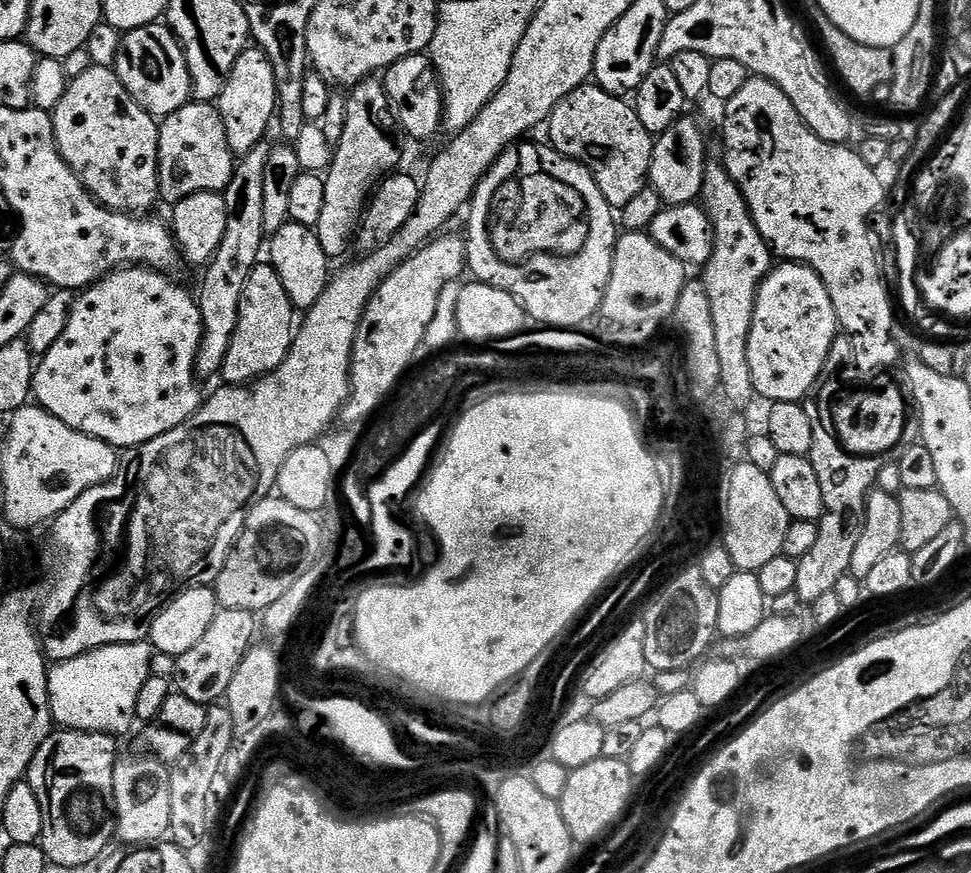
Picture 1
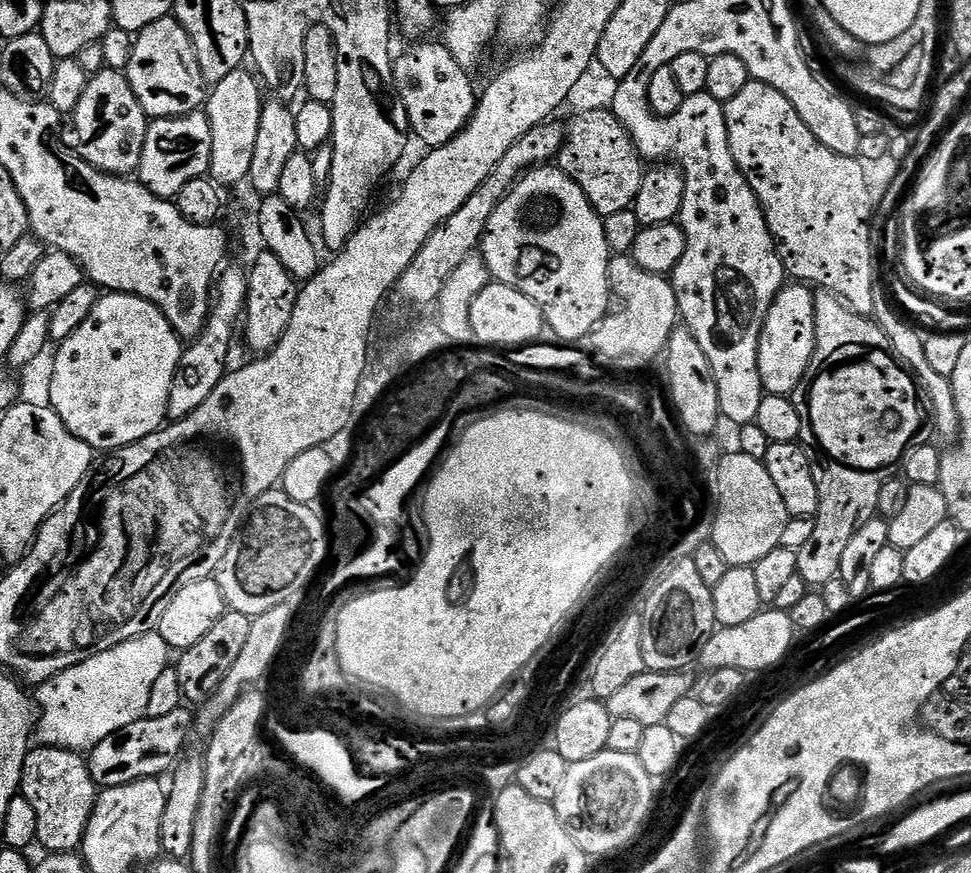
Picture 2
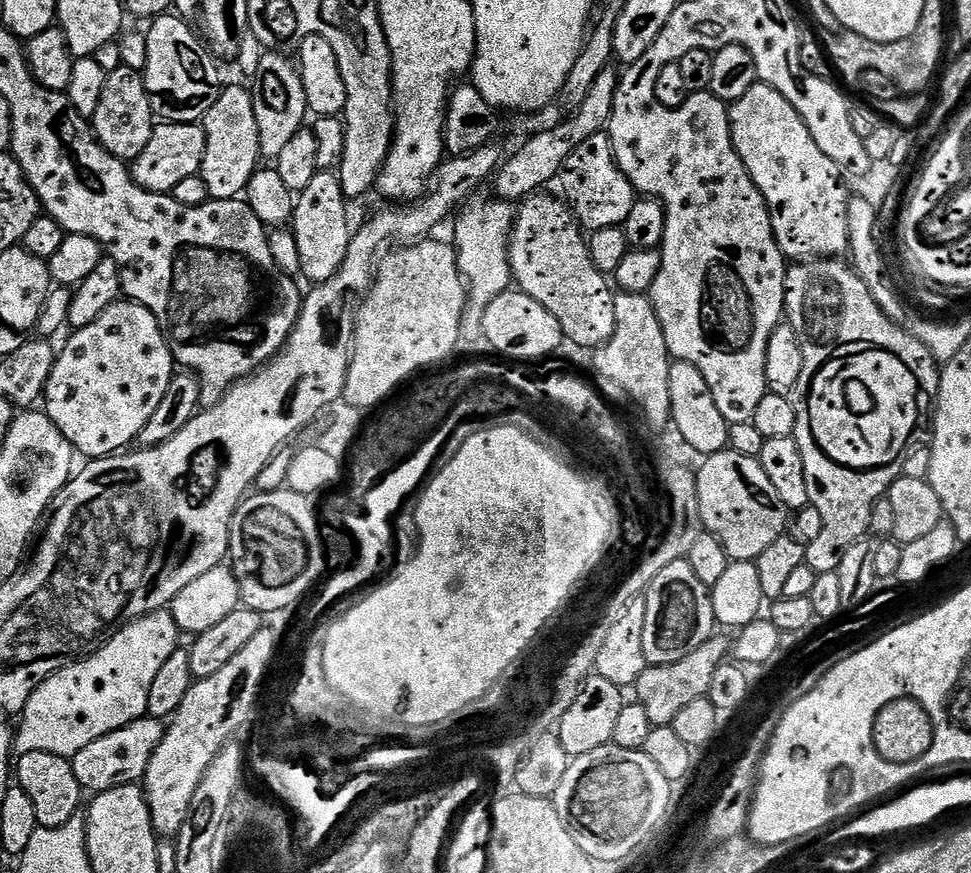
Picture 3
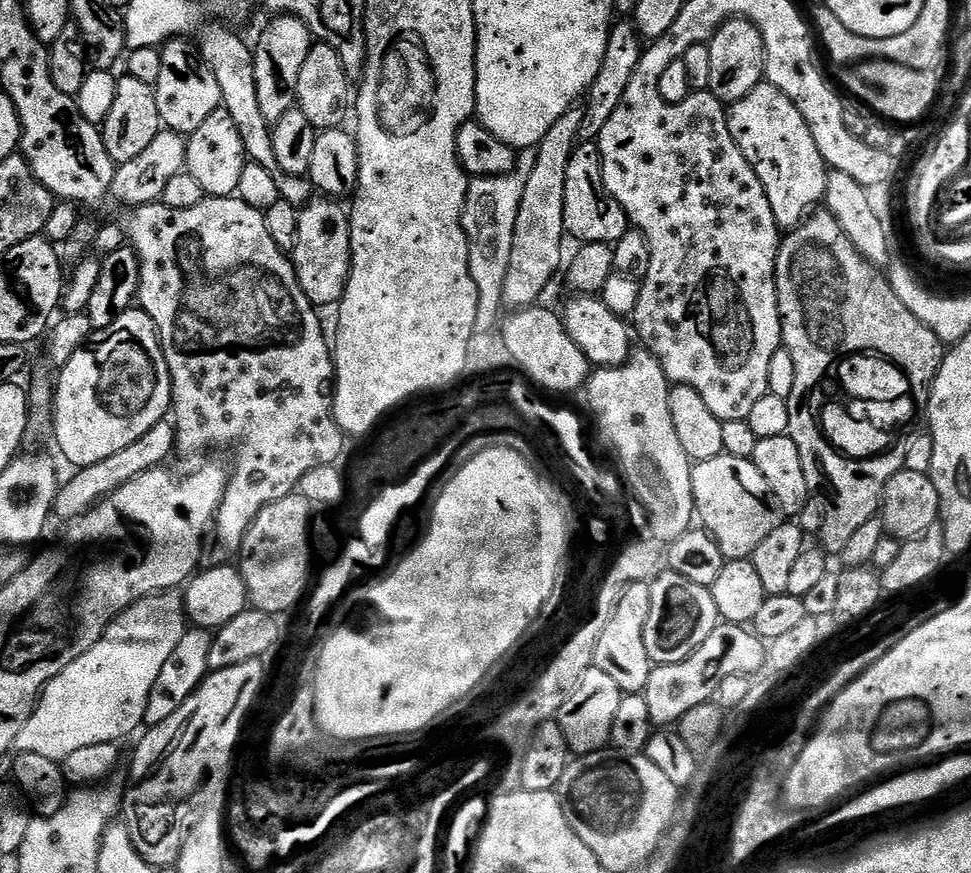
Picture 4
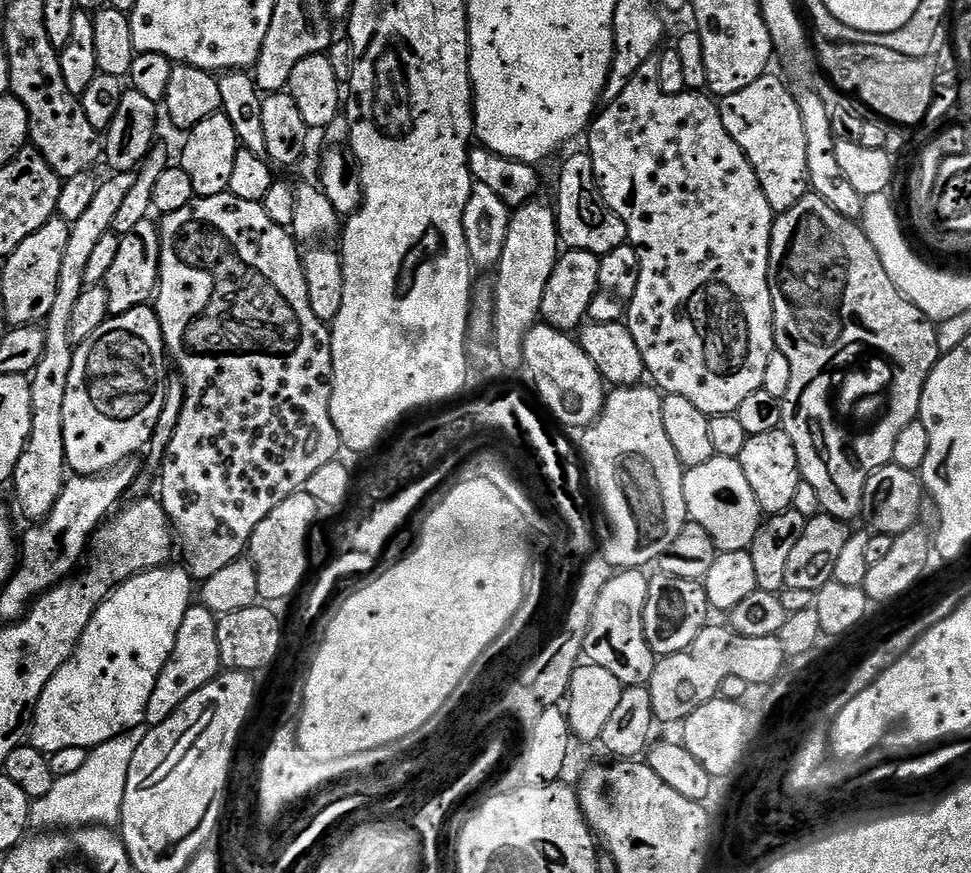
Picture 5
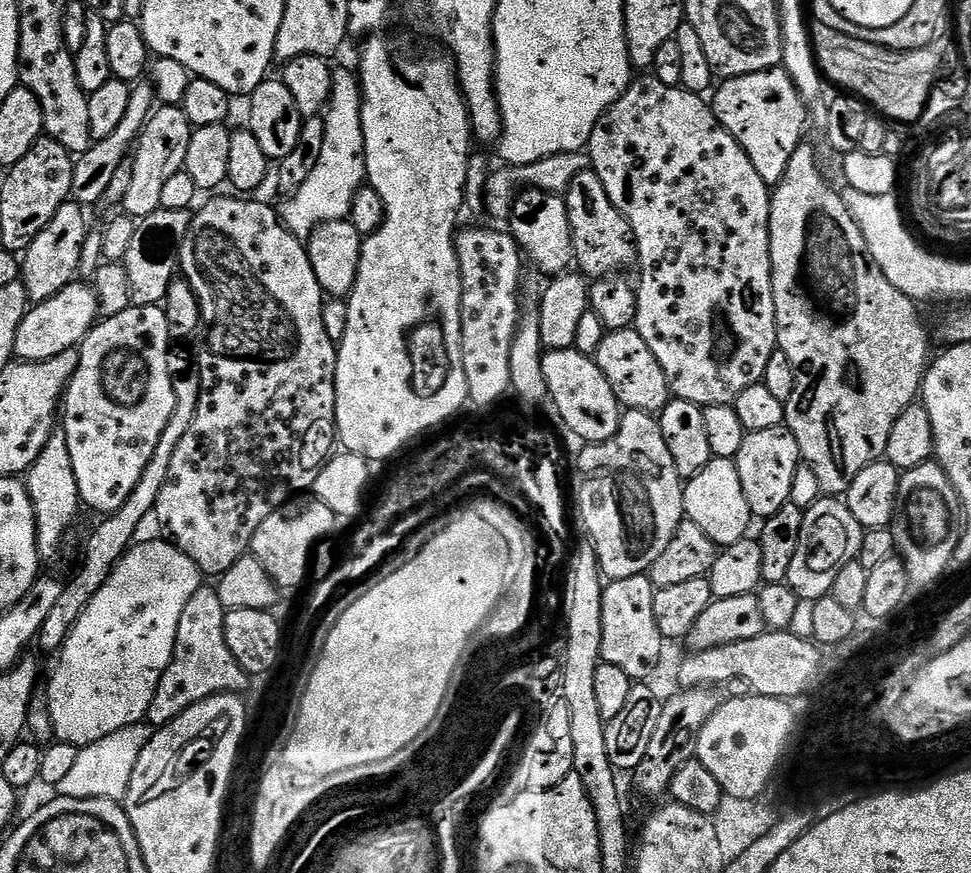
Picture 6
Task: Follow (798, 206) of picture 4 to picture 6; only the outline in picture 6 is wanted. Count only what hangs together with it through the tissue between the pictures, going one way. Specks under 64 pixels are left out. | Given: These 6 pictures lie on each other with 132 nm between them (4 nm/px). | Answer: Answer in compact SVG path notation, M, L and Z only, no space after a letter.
M777 66L767 68L765 72L723 81L719 86L720 89L715 89L716 97L710 100L712 113L742 150L746 150L751 171L760 175L757 176L759 183L776 185L782 174L786 174L794 150L798 150L805 139L804 123L807 125L810 120L808 109L804 107L790 74L783 66Z

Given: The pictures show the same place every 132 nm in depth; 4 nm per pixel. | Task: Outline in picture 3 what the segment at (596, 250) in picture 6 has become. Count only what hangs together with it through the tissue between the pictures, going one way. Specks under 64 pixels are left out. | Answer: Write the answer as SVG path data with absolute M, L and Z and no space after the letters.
M607 131L594 134L594 138L586 138L586 142L582 142L582 146L578 146L578 150L566 158L562 172L563 195L581 229L593 233L619 228L624 225L626 218L630 218L630 210L634 210L638 193L618 166Z

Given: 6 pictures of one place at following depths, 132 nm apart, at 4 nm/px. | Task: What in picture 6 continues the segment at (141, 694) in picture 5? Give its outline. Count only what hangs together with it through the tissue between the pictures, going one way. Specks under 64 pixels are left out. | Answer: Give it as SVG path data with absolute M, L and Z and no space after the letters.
M167 539L133 543L117 562L108 580L89 600L58 652L60 661L48 680L47 710L53 724L53 737L78 749L90 746L122 726L134 726L147 717L154 690L174 658L178 622L186 602L202 586L200 567Z

